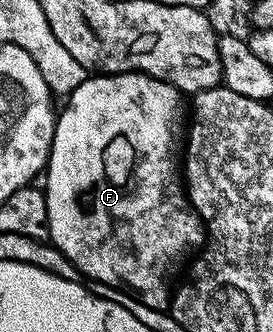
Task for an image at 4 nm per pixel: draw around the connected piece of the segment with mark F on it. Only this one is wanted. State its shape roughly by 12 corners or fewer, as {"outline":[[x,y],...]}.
{"outline":[[93,74],[48,154],[48,239],[155,311],[206,227],[173,83]]}

